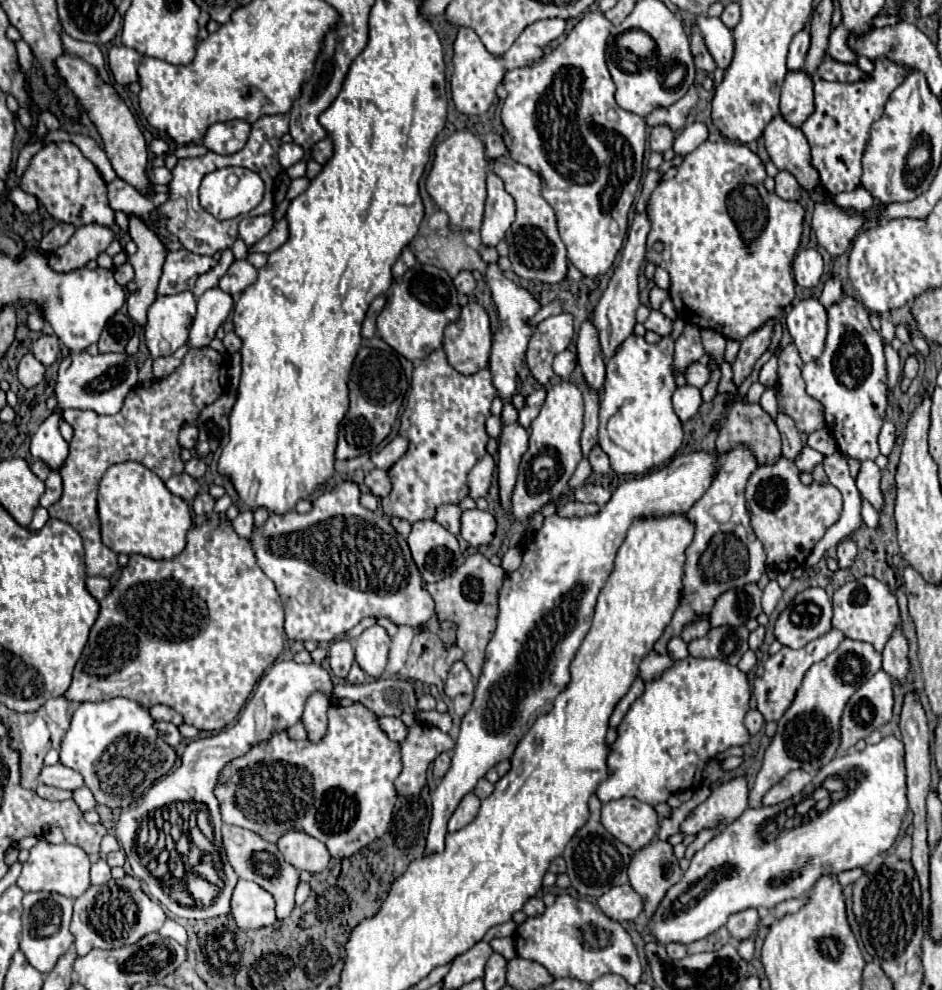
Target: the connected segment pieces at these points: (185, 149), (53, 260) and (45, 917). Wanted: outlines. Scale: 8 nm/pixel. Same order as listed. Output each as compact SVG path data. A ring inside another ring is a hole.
M190 144L190 146L180 146L174 154L178 158L198 158L198 156L204 156L208 150L200 144Z
M86 224L76 228L74 236L62 248L50 254L50 266L56 272L70 272L82 268L88 260L96 260L100 252L114 240L114 230L100 224Z
M26 892L24 894L24 912L22 912L22 942L20 950L28 962L42 974L48 974L58 958L70 950L74 936L70 934L72 920L72 900L54 892Z

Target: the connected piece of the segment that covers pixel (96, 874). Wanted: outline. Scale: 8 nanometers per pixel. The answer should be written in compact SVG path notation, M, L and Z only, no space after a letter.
M104 860L94 862L92 864L92 872L90 872L90 880L92 880L92 884L106 884L108 880L112 880L110 866Z

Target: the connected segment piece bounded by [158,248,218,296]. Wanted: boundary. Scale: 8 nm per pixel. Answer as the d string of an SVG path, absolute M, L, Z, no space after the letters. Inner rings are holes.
M184 248L176 252L168 252L164 272L160 278L160 286L158 286L158 294L172 296L184 290L192 290L194 278L198 280L198 276L206 274L216 264L218 262L212 256L200 256Z

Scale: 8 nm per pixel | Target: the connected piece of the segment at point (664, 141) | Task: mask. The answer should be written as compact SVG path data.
M654 126L650 132L650 148L656 152L664 152L672 148L676 134L668 126Z

